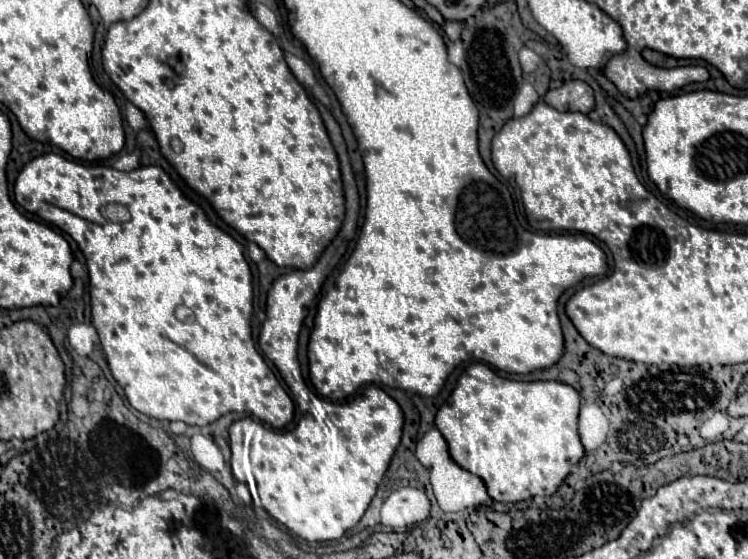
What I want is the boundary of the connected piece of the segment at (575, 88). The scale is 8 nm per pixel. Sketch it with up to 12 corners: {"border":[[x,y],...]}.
{"border":[[572,80],[548,90],[544,102],[560,112],[588,114],[594,94]]}

